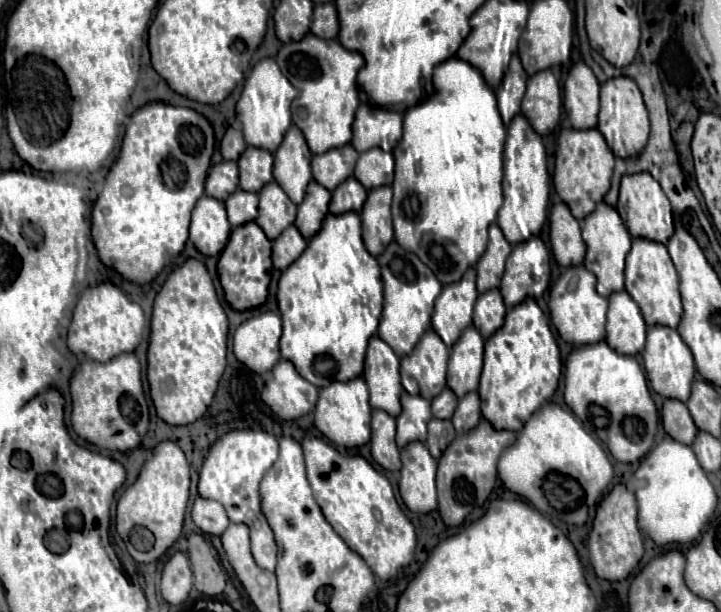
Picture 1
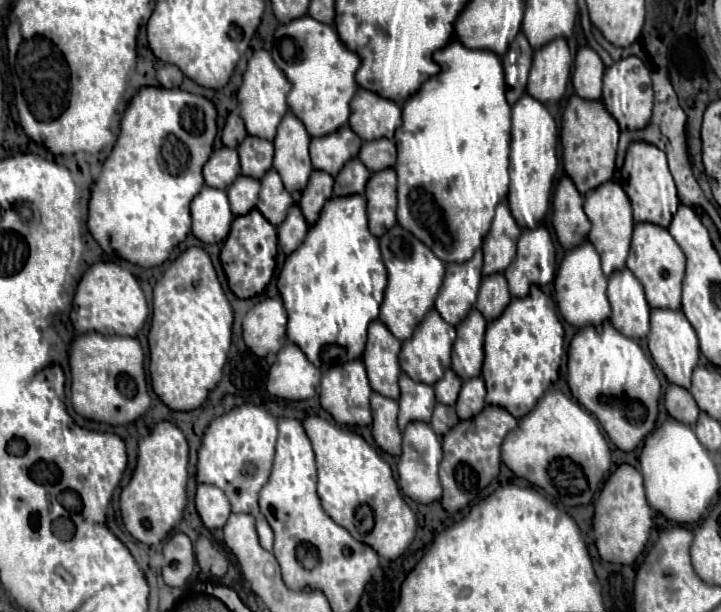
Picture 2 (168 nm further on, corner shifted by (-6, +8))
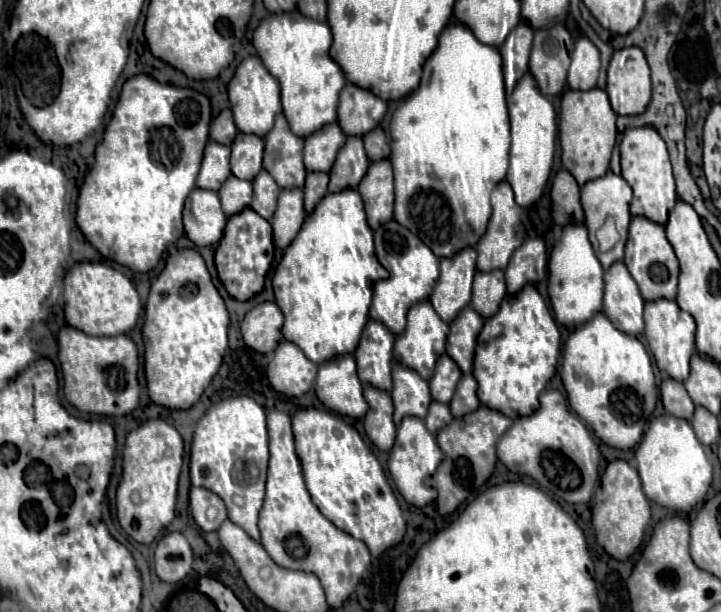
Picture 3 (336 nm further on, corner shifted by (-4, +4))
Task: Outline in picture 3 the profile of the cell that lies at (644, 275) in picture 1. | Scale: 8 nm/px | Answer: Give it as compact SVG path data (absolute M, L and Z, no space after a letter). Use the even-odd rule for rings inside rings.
M631 219L629 239L625 245L625 265L633 275L635 283L641 289L645 301L657 299L675 299L677 295L677 277L679 277L679 263L671 243L665 237L665 227L659 223L651 223L649 219Z

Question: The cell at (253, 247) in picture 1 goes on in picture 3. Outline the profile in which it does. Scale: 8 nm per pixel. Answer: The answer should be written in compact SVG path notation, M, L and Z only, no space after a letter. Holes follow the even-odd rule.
M245 207L239 215L229 217L225 235L215 251L217 273L219 273L219 279L223 281L227 293L231 297L235 297L237 301L247 301L247 299L255 297L263 289L265 275L271 265L269 255L273 255L273 251L275 251L275 247L273 247L273 237L271 237L271 225L261 215L255 215L255 211L251 211L251 207Z

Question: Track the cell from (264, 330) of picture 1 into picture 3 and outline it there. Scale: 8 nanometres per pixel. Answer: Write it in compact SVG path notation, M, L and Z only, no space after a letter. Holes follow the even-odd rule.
M259 303L253 307L243 323L241 323L241 335L247 347L259 353L273 353L279 341L283 339L281 335L283 327L283 313L275 303Z

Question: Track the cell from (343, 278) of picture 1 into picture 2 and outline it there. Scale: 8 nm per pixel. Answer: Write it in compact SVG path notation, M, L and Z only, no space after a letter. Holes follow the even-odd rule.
M347 195L345 199L341 197L331 197L329 203L325 203L325 207L321 209L321 215L317 219L317 223L313 223L309 227L309 235L305 235L305 243L301 243L301 247L297 247L297 251L293 251L293 255L289 255L285 259L285 265L279 273L279 279L277 279L277 289L283 297L283 303L285 303L285 311L287 311L287 337L291 343L295 343L305 355L307 359L321 371L327 371L329 367L333 365L341 365L341 363L347 363L347 361L353 361L353 359L359 359L363 355L363 349L365 349L365 343L367 343L367 327L371 321L377 319L379 315L379 305L383 301L383 291L385 291L385 285L387 285L387 271L385 271L385 265L381 261L381 253L379 253L379 243L377 243L377 237L371 235L371 231L368 228L367 219L367 207L365 207L365 197L363 195Z

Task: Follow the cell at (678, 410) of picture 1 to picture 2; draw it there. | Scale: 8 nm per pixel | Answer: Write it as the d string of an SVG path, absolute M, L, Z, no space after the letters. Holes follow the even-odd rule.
M669 385L665 393L665 407L673 419L687 423L687 425L695 425L699 417L699 407L695 399L691 397L691 393L677 385Z

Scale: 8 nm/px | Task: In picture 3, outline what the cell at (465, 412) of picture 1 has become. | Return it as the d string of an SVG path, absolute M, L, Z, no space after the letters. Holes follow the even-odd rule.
M463 375L459 381L459 387L449 403L453 417L463 417L467 413L473 413L481 407L481 401L477 397L477 381L473 375Z

